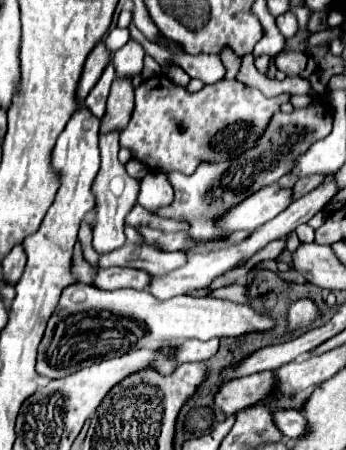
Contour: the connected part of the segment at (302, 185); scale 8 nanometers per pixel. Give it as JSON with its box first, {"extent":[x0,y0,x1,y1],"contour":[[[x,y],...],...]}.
{"extent":[293,174,324,201],"contour":[[[315,174],[310,177],[298,180],[293,187],[293,201],[318,187],[318,185],[320,185],[324,179],[324,175]]]}

